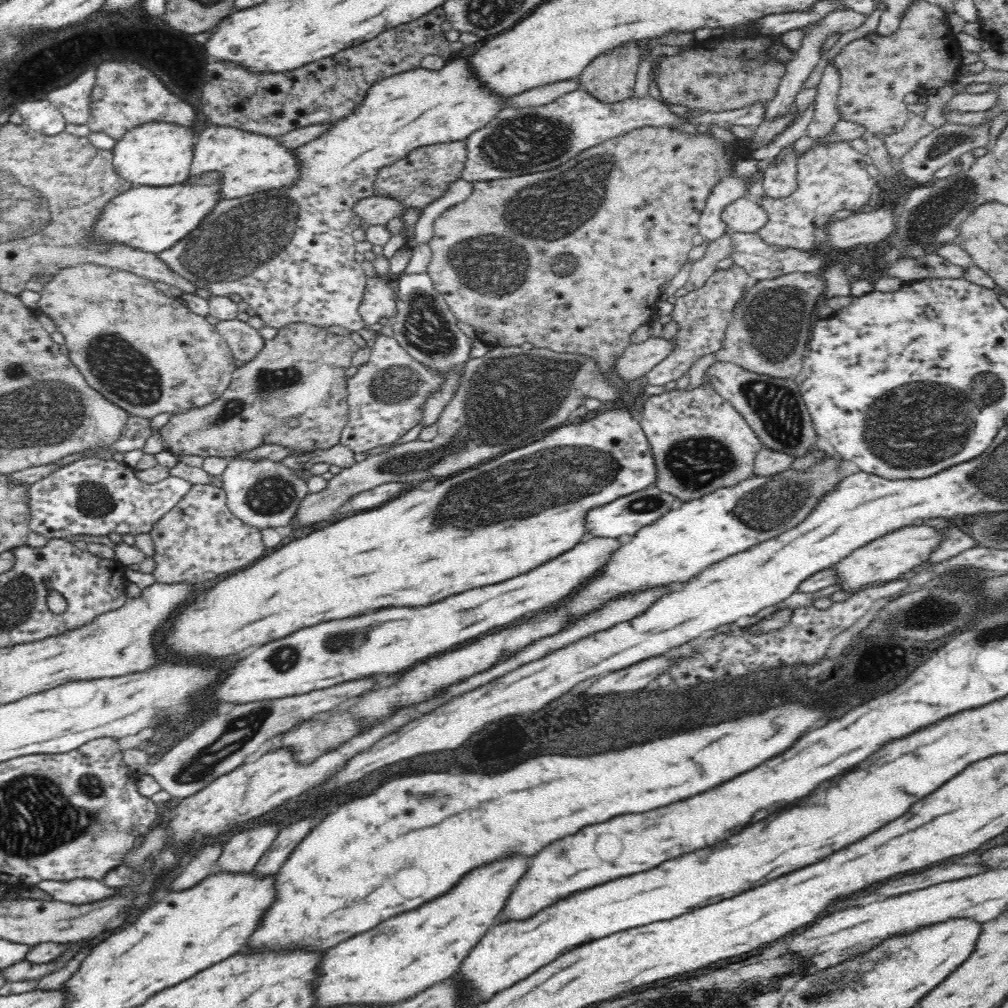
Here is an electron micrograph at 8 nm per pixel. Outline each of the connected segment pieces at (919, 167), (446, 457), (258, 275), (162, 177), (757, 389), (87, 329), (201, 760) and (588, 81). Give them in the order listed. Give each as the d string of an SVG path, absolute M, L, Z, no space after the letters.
M947 123L939 129L934 129L928 136L920 138L918 142L900 158L898 162L903 178L914 180L918 185L927 185L935 178L935 172L948 164L953 158L962 156L980 146L990 145L990 125L970 127L961 124Z
M650 337L642 343L632 343L622 354L615 357L615 363L603 370L596 359L585 355L571 353L556 353L550 349L540 349L533 347L525 350L518 346L490 346L489 352L482 358L474 358L464 364L462 376L458 380L451 401L440 412L436 422L438 435L430 441L417 439L394 446L387 452L370 455L361 462L357 462L350 468L342 469L328 481L328 487L318 493L308 493L300 502L298 510L288 524L291 532L296 528L303 528L316 522L324 521L328 516L336 514L338 508L342 506L354 494L372 490L377 486L396 482L404 483L404 486L413 488L418 482L428 479L442 480L456 475L462 471L476 467L484 460L496 458L514 446L518 446L522 440L528 436L542 432L542 430L552 430L556 426L566 424L568 416L584 405L587 398L594 398L602 402L605 406L610 401L616 401L624 397L626 386L632 380L638 380L648 371L651 371L657 364L663 362L672 350L672 340L665 340L663 337Z
M459 58L446 66L444 65L441 70L430 71L418 67L417 69L398 73L375 82L375 85L362 97L362 102L354 108L353 112L346 114L344 118L336 121L330 130L326 130L326 132L320 134L318 138L314 138L310 140L310 142L306 142L292 151L294 159L298 161L298 178L296 178L296 182L294 182L292 186L262 191L240 198L218 202L216 206L204 216L202 222L200 222L200 226L197 226L191 233L188 233L187 237L179 240L172 248L159 252L156 257L162 261L164 266L174 272L174 274L194 283L197 289L204 289L212 293L212 295L219 297L228 297L230 294L241 296L243 301L256 311L257 316L264 321L264 326L266 327L280 331L288 325L306 323L324 328L338 326L354 333L359 332L366 326L360 317L359 309L366 289L367 275L364 273L364 269L361 268L361 265L354 259L354 254L357 252L355 247L357 242L352 237L352 232L357 228L362 228L364 223L356 214L355 204L359 200L362 200L362 198L375 195L375 180L377 179L380 169L391 167L395 162L406 158L414 149L466 140L467 136L470 136L475 130L484 128L484 126L499 113L498 110L500 110L500 106L505 102L502 97L496 97L490 92L487 92L487 90L481 86L480 81L476 81L476 79L470 75L470 69L468 69L466 59L467 58Z
M147 122L129 130L114 146L116 172L134 185L174 186L186 182L192 166L194 132L186 126L168 122Z
M715 362L705 372L705 378L713 384L715 391L728 400L746 419L751 430L756 433L756 437L762 441L763 448L792 455L794 459L803 458L811 452L817 453L816 460L829 457L829 454L816 444L818 434L815 432L811 414L794 379L754 374L728 362Z
M88 262L76 266L66 266L66 268L58 270L52 280L43 285L42 292L39 294L41 296L39 312L46 314L56 326L56 331L62 333L65 339L65 346L69 350L70 361L85 376L87 383L105 399L124 409L130 416L134 415L148 420L162 413L168 413L169 416L182 414L187 410L197 409L214 402L222 396L227 386L230 386L232 373L237 369L236 358L232 355L232 350L225 338L218 333L216 326L209 324L204 317L191 312L180 297L170 298L167 294L160 292L154 283L155 281L132 274L127 270Z
M382 676L362 678L362 680L341 682L332 688L313 690L306 694L234 706L228 714L220 714L216 718L207 720L196 727L185 739L176 742L166 753L156 758L154 766L146 768L144 775L154 776L162 787L162 791L168 792L172 797L193 796L216 781L216 778L236 770L246 756L250 756L252 752L256 752L260 748L262 742L274 738L280 732L290 730L294 724L308 720L318 712L328 712L328 710L336 708L352 696L378 688L386 680L387 677Z
M626 43L597 56L578 76L580 89L598 101L614 104L634 97L634 80L640 66L641 50L636 43Z

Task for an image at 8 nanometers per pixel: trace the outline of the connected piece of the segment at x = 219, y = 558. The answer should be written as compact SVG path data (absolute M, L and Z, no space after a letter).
M191 484L190 490L177 500L149 532L155 548L156 583L194 585L212 580L220 574L248 566L264 556L266 547L260 531L245 525L232 515L223 488L210 484Z

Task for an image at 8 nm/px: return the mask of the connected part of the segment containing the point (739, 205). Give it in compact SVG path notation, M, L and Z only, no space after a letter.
M750 196L739 198L723 208L721 219L736 234L756 233L768 220L766 211Z

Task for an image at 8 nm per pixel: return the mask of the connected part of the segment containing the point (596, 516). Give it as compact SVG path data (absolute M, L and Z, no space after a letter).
M652 483L648 488L644 488L644 490L609 502L608 506L598 506L598 508L588 510L586 526L588 526L588 532L592 534L592 537L618 539L625 534L628 534L628 536L636 534L640 529L656 522L658 518L670 512L672 508L677 509L680 506L681 502L674 500L674 496L658 491L658 487Z

